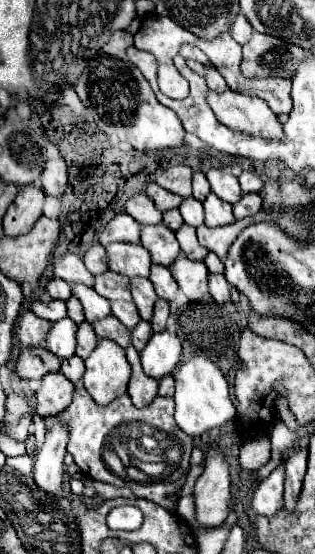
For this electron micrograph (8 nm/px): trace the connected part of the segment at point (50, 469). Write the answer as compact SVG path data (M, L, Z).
M57 422L53 428L47 430L43 448L35 456L33 480L39 490L43 490L45 494L49 494L53 498L61 496L61 488L63 488L63 480L65 480L63 456L67 452L65 450L67 436L69 434L67 434L65 424Z

